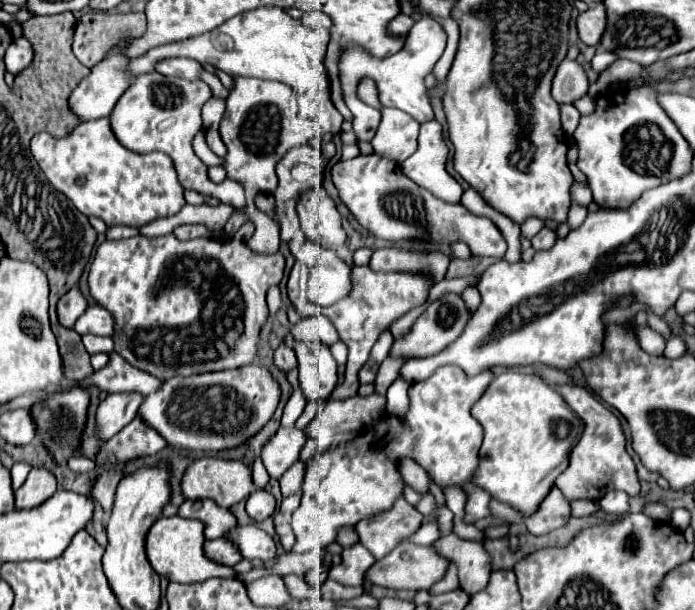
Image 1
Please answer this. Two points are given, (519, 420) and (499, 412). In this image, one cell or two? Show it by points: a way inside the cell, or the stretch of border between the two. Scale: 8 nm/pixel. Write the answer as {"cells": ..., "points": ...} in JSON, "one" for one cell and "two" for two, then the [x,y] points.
{"cells":"one","points":[[513,412]]}

